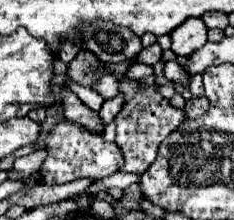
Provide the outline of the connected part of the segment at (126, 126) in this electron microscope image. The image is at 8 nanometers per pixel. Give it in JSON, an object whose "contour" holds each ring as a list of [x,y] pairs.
{"contour":[[[121,77],[119,79],[119,91],[125,93],[125,105],[119,111],[119,115],[115,117],[115,125],[117,125],[115,143],[121,149],[123,159],[125,159],[125,163],[119,171],[143,175],[151,167],[151,163],[155,161],[159,143],[185,121],[185,111],[175,109],[167,99],[163,99],[159,95],[157,85],[141,87],[137,81],[129,81],[129,79]]]}

